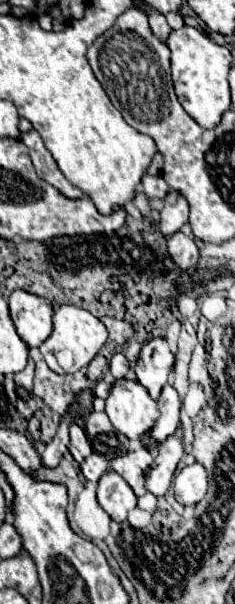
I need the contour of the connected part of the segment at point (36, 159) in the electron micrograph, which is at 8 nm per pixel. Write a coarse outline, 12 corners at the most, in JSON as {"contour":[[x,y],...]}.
{"contour":[[36,131],[22,133],[36,173],[64,197],[80,199]]}

